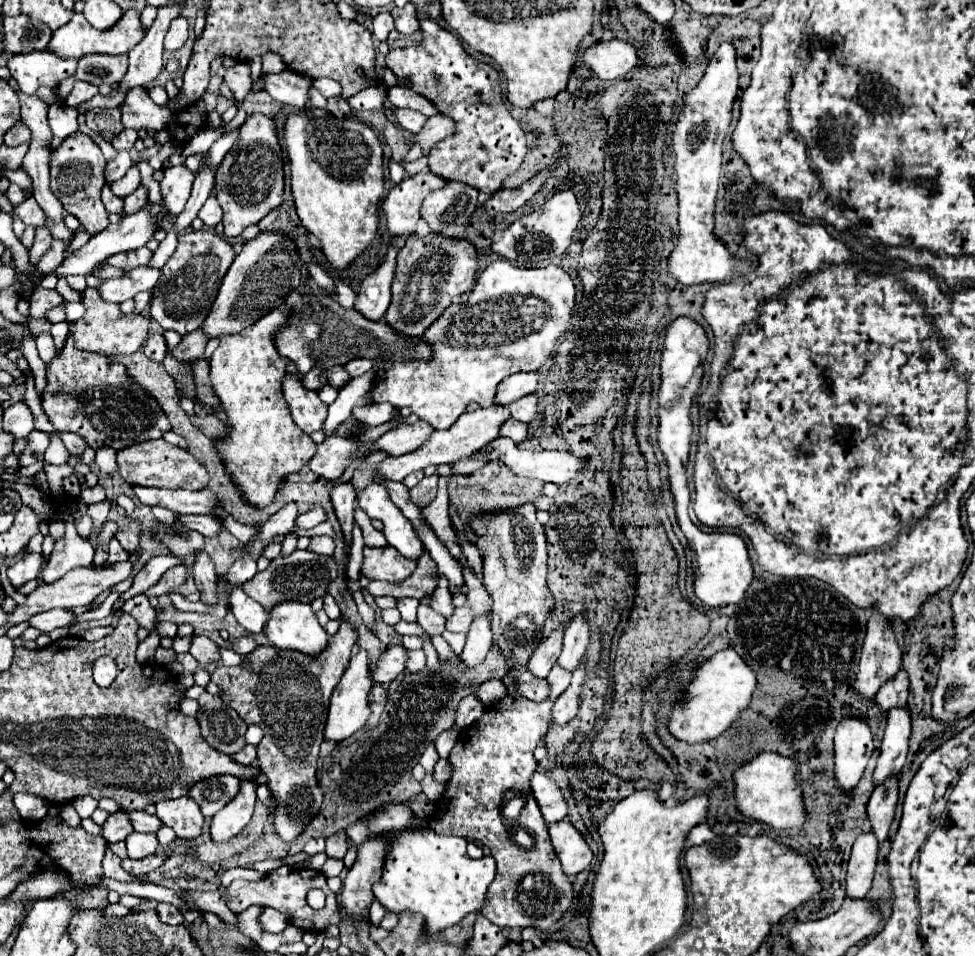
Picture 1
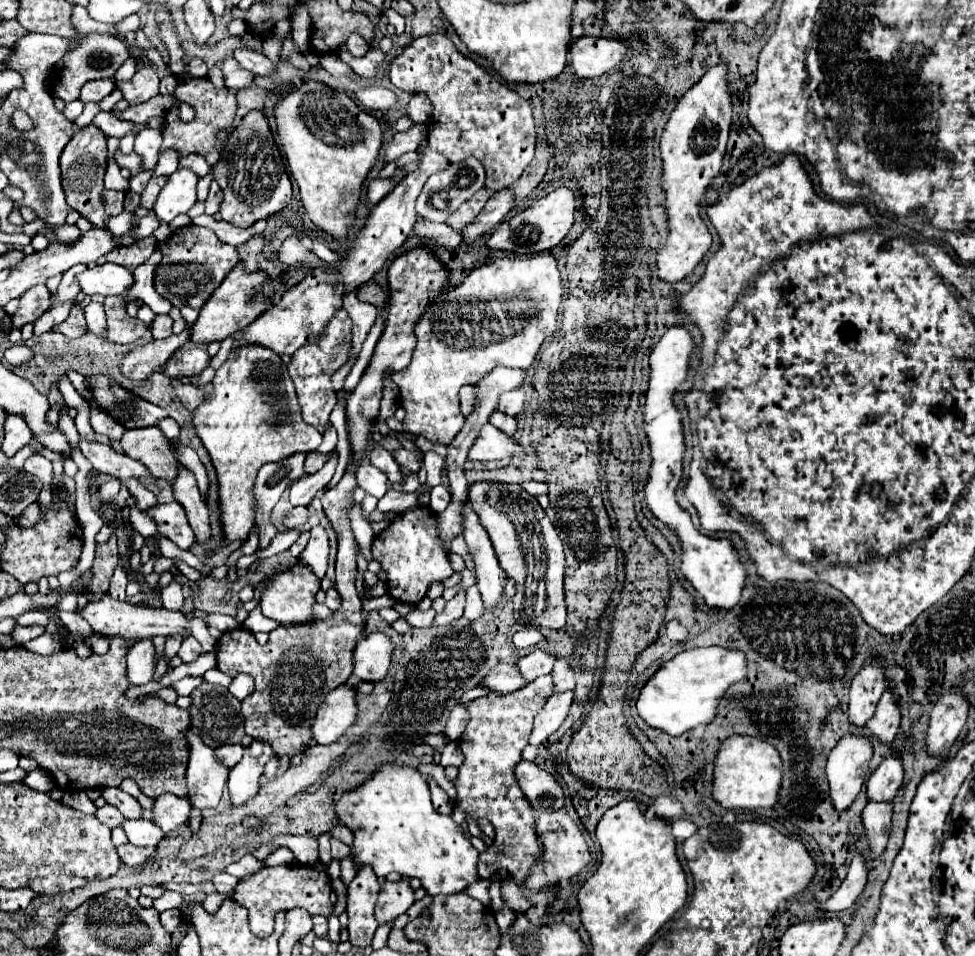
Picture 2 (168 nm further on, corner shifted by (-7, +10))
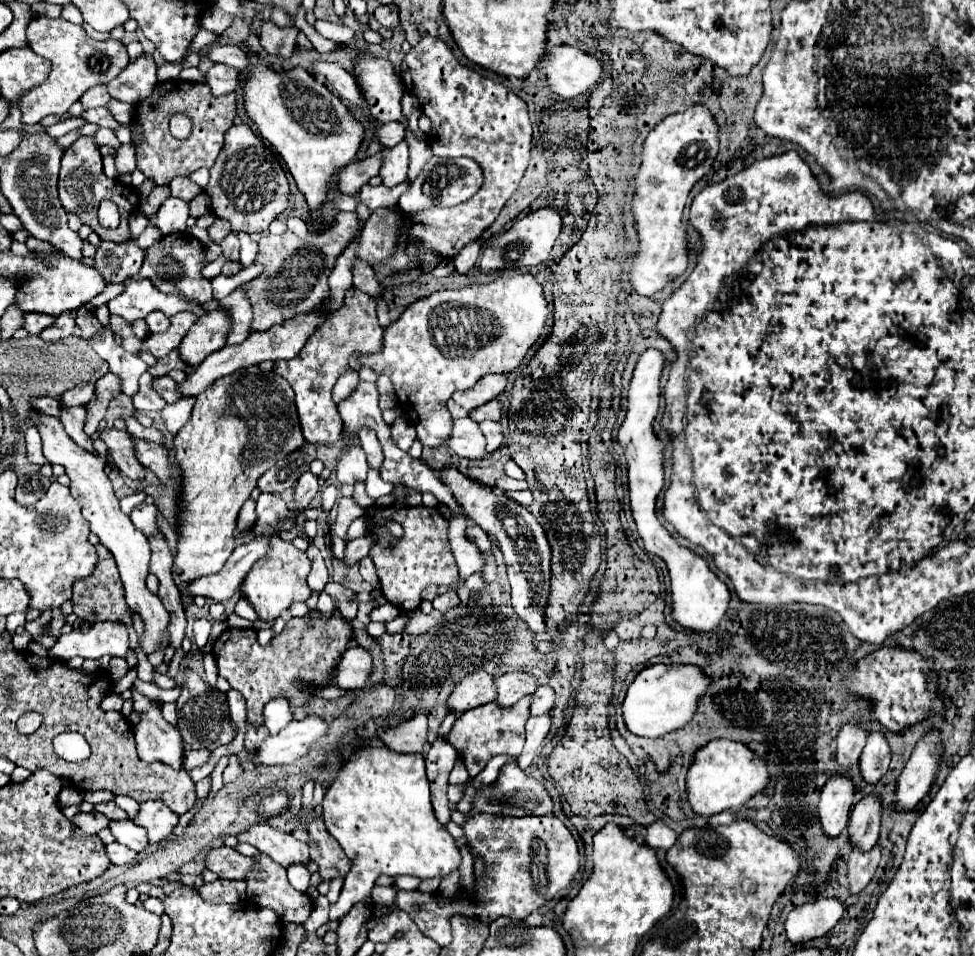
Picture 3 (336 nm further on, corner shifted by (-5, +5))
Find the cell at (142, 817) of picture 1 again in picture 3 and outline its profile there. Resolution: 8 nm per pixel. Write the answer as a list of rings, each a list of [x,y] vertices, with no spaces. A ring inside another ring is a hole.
[[[115,801],[97,803],[97,805],[95,805],[95,811],[99,811],[99,813],[103,813],[103,815],[107,815],[107,817],[109,817],[109,819],[113,819],[113,821],[125,821],[125,819],[127,819],[127,813],[125,813],[121,807],[117,807],[117,803],[115,803]]]

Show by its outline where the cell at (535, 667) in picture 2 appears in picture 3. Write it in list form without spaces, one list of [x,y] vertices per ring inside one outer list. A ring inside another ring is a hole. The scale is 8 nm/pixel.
[[[525,671],[505,673],[505,675],[497,677],[497,699],[495,699],[495,703],[501,703],[501,707],[513,705],[523,695],[535,693],[537,687],[539,687],[537,679],[533,675],[527,675]]]

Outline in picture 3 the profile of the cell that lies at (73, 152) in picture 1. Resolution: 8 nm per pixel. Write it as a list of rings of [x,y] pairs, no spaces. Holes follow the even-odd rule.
[[[79,137],[63,153],[61,173],[59,173],[59,197],[61,197],[61,203],[63,203],[63,207],[69,213],[75,213],[85,225],[89,225],[103,241],[109,239],[109,241],[115,241],[115,243],[123,243],[123,241],[129,239],[127,219],[129,219],[129,213],[135,209],[135,205],[139,207],[137,193],[133,193],[135,203],[131,201],[131,193],[133,193],[131,187],[123,187],[119,181],[105,177],[99,145],[93,141],[93,137]],[[101,199],[111,199],[119,207],[119,211],[121,211],[121,223],[119,223],[117,229],[105,229],[105,227],[99,225],[99,221],[97,221],[97,207],[99,207]]]

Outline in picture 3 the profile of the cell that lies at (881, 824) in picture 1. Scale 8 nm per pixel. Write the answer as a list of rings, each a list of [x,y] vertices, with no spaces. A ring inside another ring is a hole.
[[[877,843],[871,851],[863,851],[859,847],[853,847],[853,853],[849,857],[849,885],[853,893],[859,893],[867,887],[867,883],[873,879],[877,867],[881,861],[881,845]]]

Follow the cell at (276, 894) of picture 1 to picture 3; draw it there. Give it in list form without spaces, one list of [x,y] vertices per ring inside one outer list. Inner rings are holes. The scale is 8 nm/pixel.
[[[259,855],[255,861],[255,867],[251,869],[251,875],[247,875],[247,899],[257,903],[259,907],[271,907],[281,921],[303,923],[313,911],[313,899],[307,893],[293,889],[291,883],[287,881],[285,869],[273,863],[267,855]]]

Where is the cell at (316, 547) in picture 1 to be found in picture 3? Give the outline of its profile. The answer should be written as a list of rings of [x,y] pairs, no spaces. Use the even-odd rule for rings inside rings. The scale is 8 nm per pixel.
[[[315,543],[309,545],[307,549],[307,557],[311,559],[311,573],[307,577],[307,583],[313,591],[323,591],[325,583],[329,581],[329,575],[327,575],[327,567],[325,567],[325,561],[321,557],[321,551],[317,549]]]

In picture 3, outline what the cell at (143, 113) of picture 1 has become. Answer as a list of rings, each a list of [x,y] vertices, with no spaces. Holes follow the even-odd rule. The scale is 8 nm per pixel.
[[[141,55],[137,61],[127,65],[127,71],[121,71],[111,83],[107,83],[109,95],[129,105],[137,105],[147,99],[157,85],[157,67],[151,55]]]

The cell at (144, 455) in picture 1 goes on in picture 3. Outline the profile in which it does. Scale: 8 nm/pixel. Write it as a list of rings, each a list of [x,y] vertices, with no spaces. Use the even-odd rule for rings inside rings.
[[[105,429],[101,431],[101,439],[105,441],[107,449],[111,451],[115,463],[119,465],[121,473],[135,481],[145,481],[147,477],[147,467],[137,459],[133,437],[129,431],[119,431],[119,429]]]

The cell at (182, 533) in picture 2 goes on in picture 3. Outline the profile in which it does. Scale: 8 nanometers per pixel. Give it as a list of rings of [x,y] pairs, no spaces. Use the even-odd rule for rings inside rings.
[[[139,503],[133,513],[131,513],[131,521],[133,525],[145,533],[147,537],[155,537],[155,535],[161,535],[161,529],[159,529],[159,523],[157,523],[157,507],[155,505],[145,505],[145,503]]]

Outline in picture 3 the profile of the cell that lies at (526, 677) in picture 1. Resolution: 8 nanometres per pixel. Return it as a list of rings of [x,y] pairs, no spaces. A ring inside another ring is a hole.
[[[477,671],[473,675],[467,675],[451,693],[451,711],[463,713],[467,709],[479,707],[483,703],[495,701],[497,697],[497,687],[495,687],[495,677],[485,673],[485,671]]]

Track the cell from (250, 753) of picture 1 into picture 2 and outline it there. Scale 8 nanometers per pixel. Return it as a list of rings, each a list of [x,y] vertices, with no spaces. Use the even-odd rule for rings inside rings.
[[[233,744],[233,746],[221,746],[221,748],[217,748],[217,750],[215,750],[215,754],[217,754],[217,760],[221,760],[221,764],[223,764],[223,766],[233,768],[233,766],[241,760],[243,750],[245,750],[243,746]]]

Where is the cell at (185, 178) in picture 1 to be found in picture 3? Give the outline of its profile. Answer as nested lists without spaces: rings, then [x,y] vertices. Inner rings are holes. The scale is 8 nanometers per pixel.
[[[169,197],[155,213],[153,221],[163,235],[171,235],[185,231],[187,217],[189,217],[189,203],[179,197]]]

